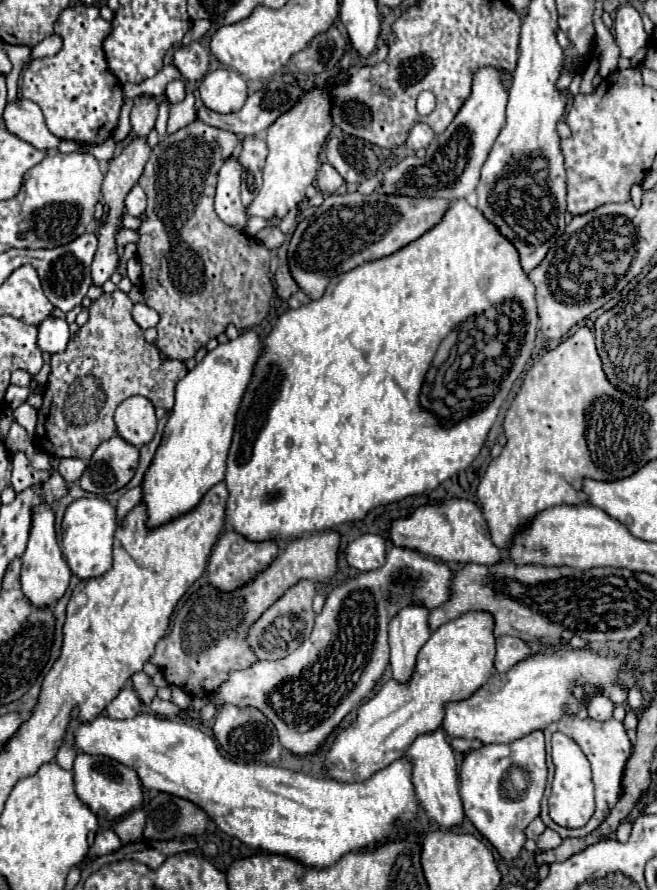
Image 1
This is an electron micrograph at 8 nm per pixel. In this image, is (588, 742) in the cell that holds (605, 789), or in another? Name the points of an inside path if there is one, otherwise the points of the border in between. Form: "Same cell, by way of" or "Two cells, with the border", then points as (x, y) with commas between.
Same cell, by way of (612, 780)

